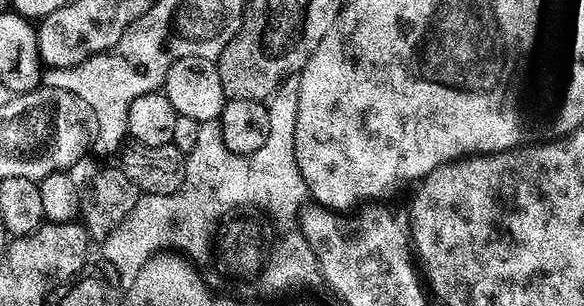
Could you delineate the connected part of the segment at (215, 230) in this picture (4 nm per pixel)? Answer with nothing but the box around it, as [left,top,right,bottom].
[103,86,309,282]

